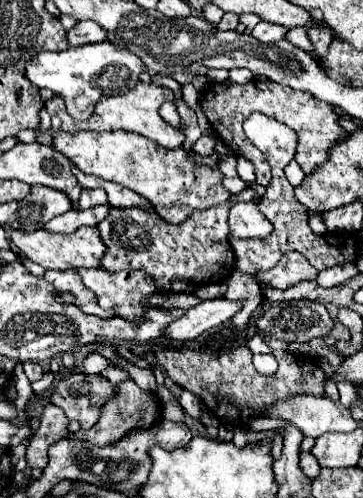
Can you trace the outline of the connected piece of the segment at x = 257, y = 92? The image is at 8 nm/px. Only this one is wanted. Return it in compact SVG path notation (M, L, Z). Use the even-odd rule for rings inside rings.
M228 80L222 84L214 84L210 94L206 98L202 98L200 104L202 104L204 114L208 116L208 122L212 124L216 134L222 138L222 142L236 154L242 154L244 158L248 158L248 154L250 154L250 160L254 160L252 148L248 148L248 146L252 146L252 142L248 142L248 138L242 130L242 124L250 114L262 112L262 114L274 116L282 124L290 126L298 136L296 162L304 170L304 174L310 174L318 164L322 164L328 158L328 148L346 136L346 132L338 126L338 116L332 112L332 106L328 102L322 102L322 100L310 96L308 92L298 92L298 90L292 90L290 86L280 86L280 84L268 82L268 80L266 82L252 80L248 84L236 84L236 82Z

